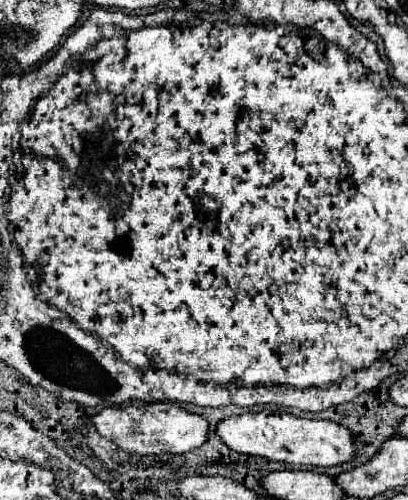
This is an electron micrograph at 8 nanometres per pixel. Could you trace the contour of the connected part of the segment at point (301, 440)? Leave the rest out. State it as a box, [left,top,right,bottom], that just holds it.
[215,413,355,467]

